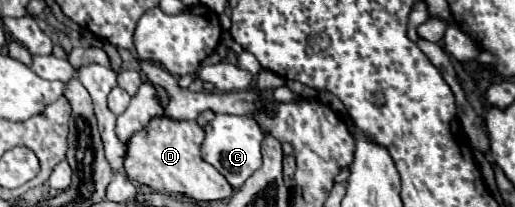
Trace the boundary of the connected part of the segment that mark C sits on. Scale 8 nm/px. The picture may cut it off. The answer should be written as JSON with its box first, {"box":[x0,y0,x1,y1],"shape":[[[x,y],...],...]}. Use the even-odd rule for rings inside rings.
{"box":[201,115,263,189],"shape":[[[215,115],[213,121],[205,125],[205,141],[201,145],[201,157],[213,165],[233,189],[241,185],[261,167],[261,141],[263,133],[257,121],[249,115]]]}

